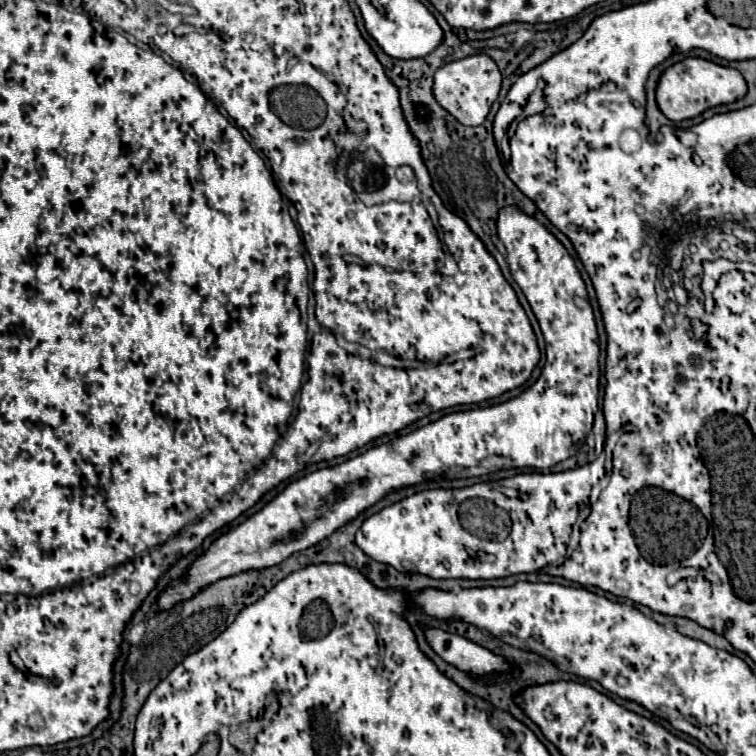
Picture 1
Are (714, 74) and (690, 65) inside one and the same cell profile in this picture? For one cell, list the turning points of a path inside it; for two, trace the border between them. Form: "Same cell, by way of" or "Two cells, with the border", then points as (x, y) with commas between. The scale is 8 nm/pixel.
Same cell, by way of (701, 73)

